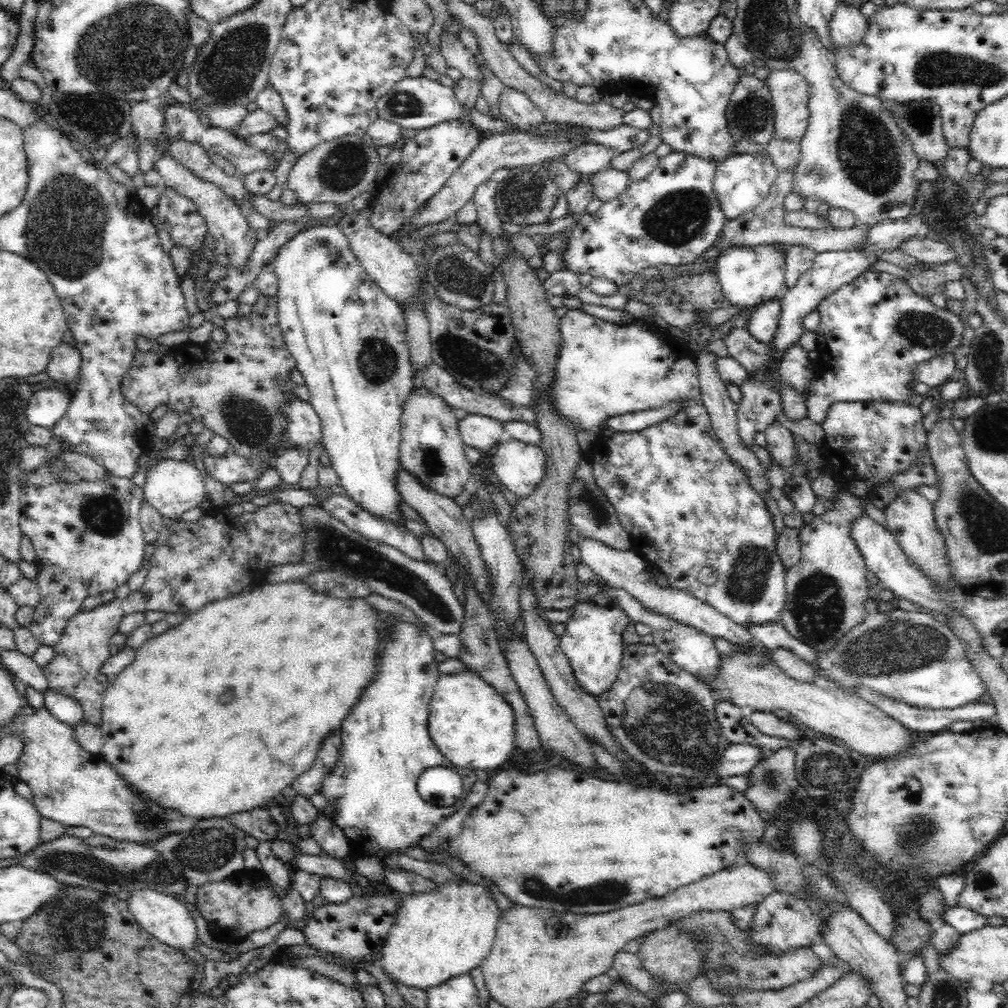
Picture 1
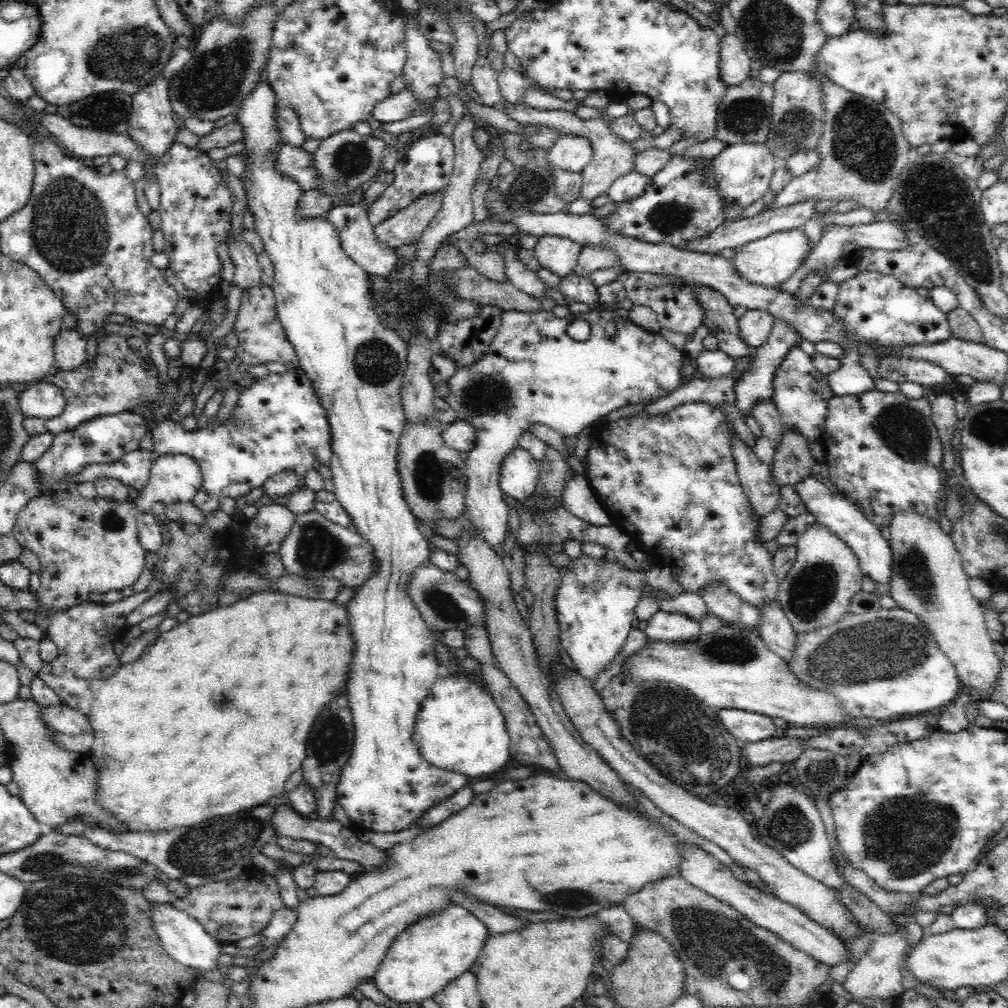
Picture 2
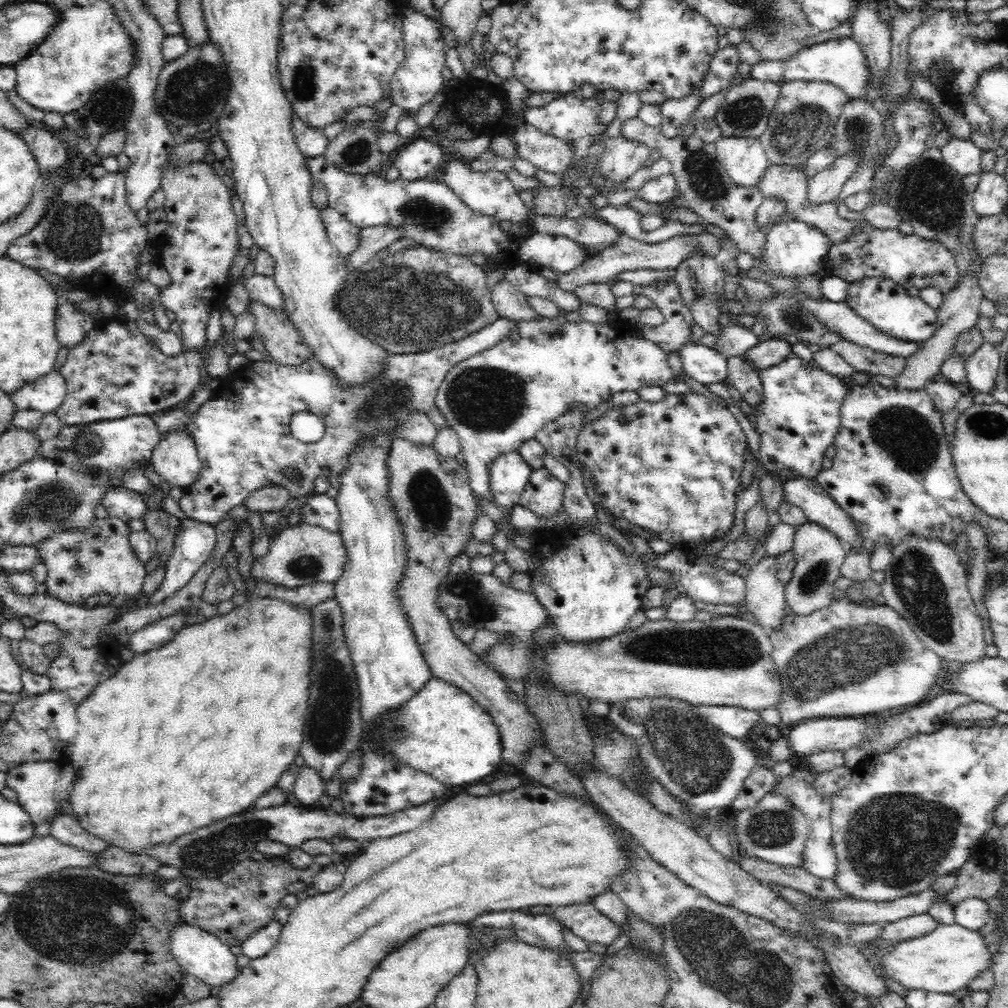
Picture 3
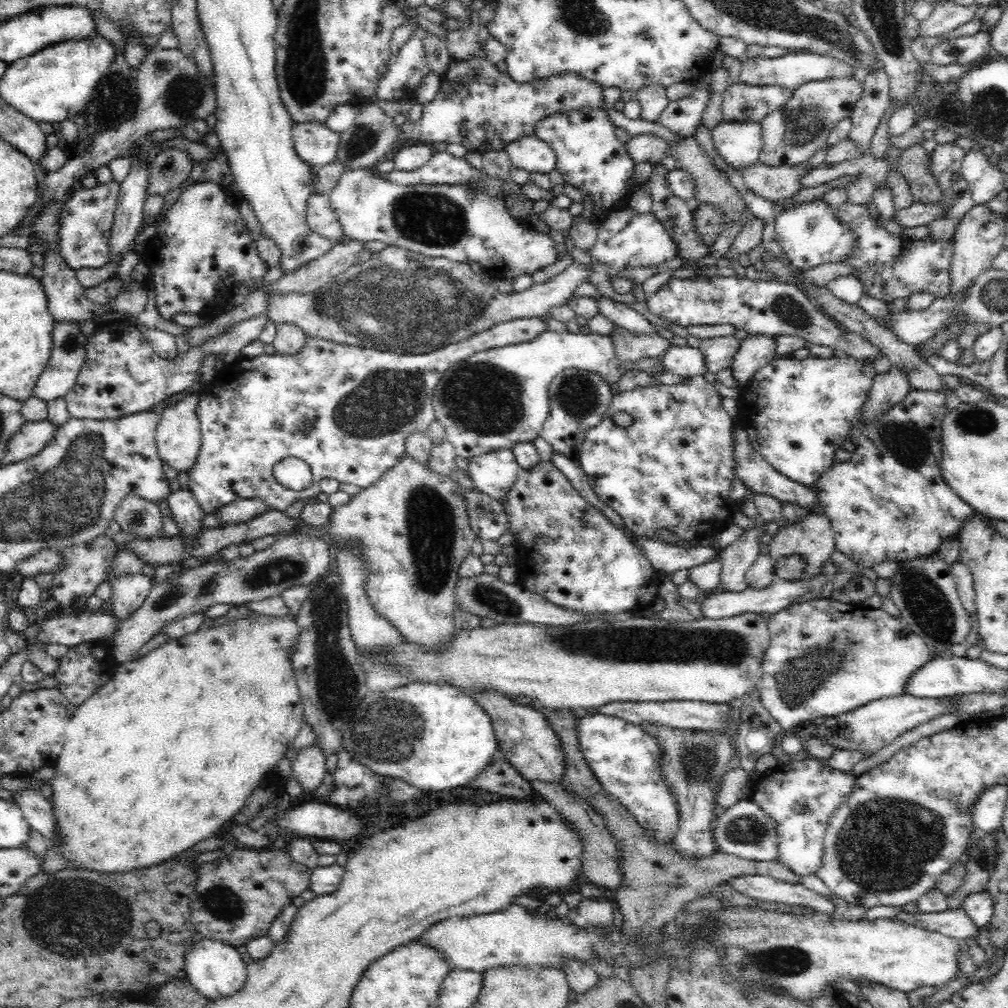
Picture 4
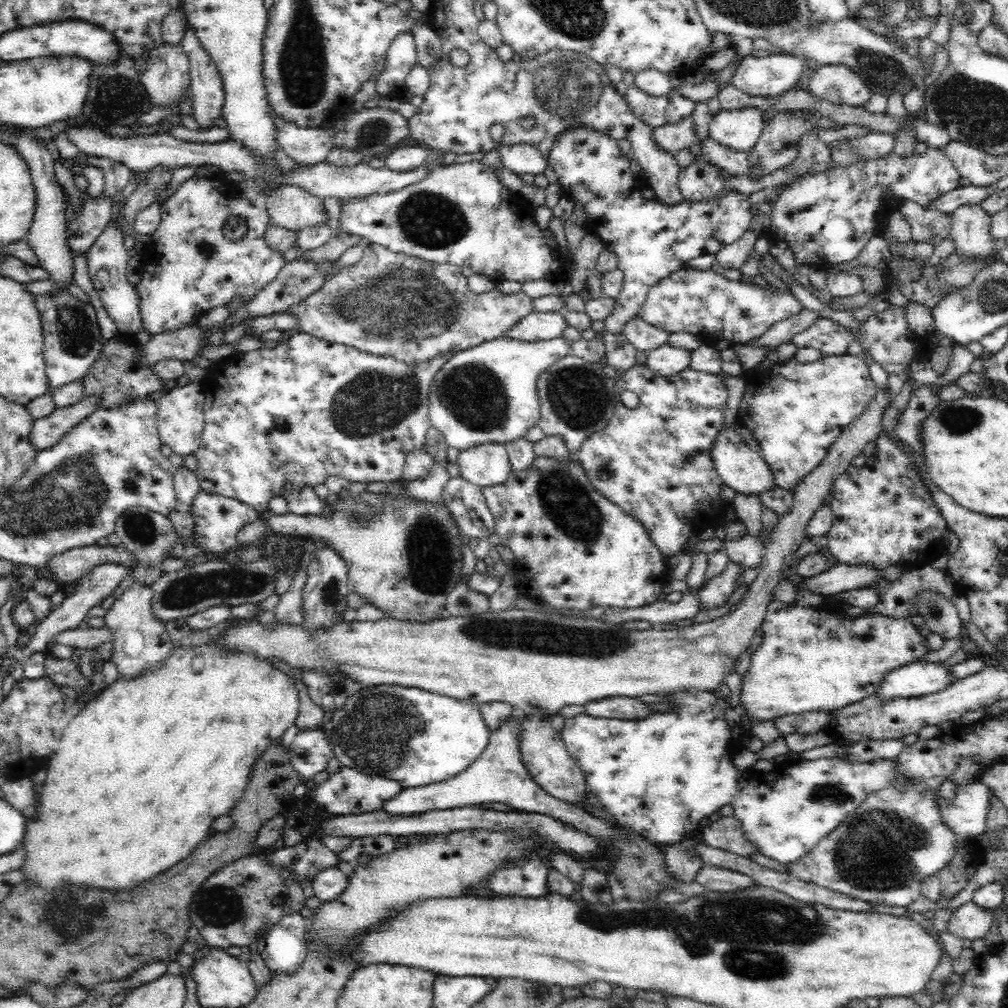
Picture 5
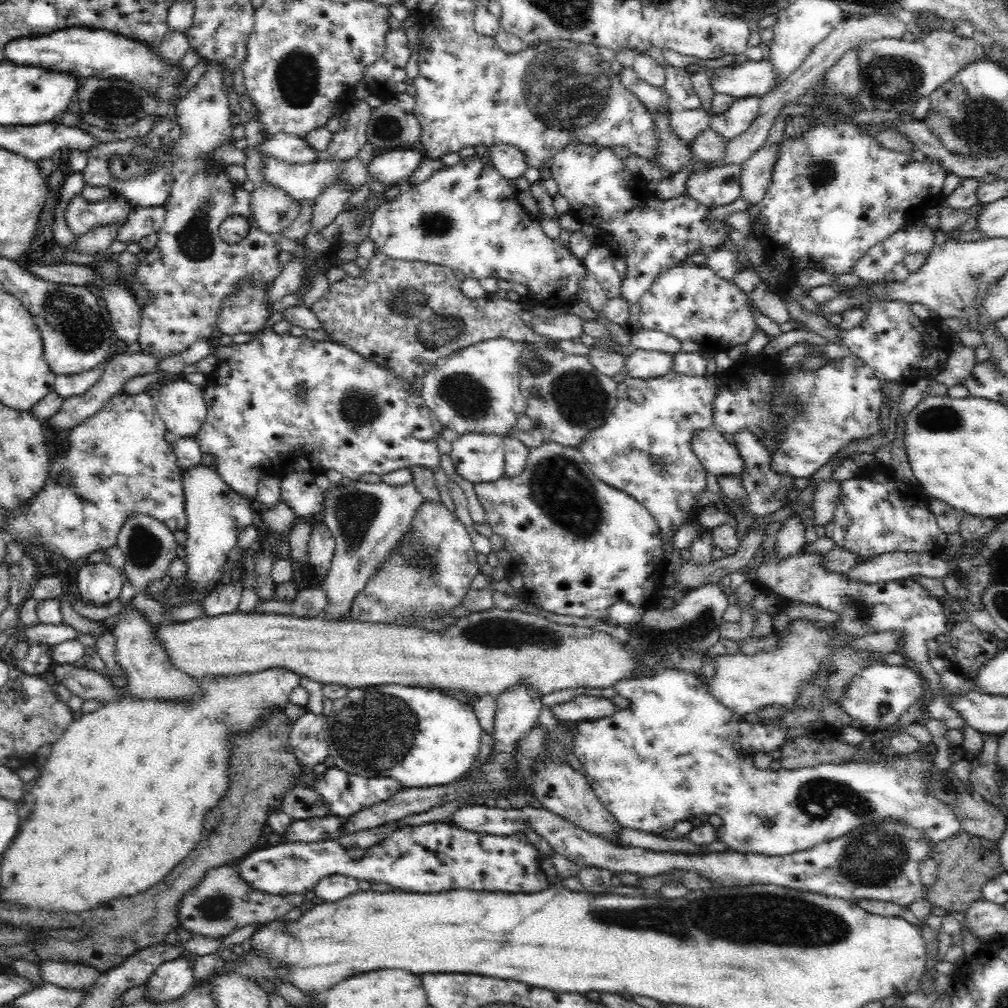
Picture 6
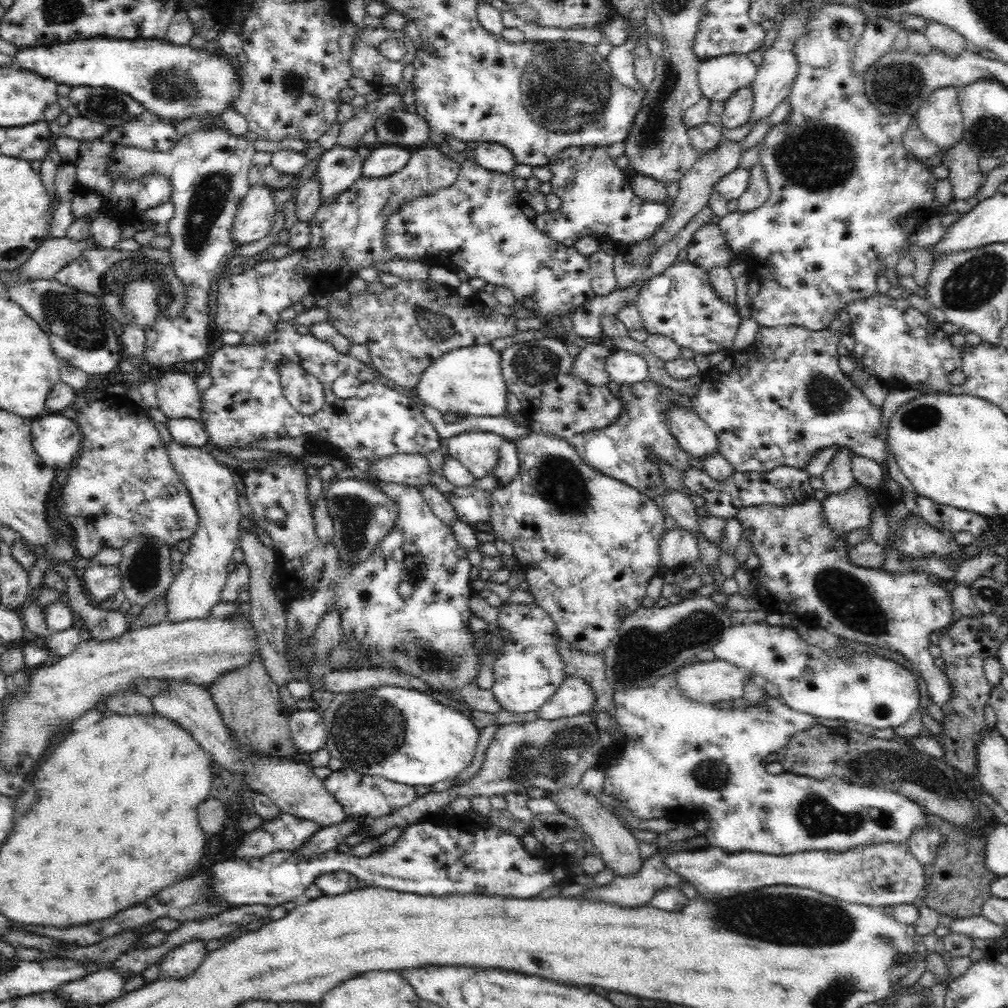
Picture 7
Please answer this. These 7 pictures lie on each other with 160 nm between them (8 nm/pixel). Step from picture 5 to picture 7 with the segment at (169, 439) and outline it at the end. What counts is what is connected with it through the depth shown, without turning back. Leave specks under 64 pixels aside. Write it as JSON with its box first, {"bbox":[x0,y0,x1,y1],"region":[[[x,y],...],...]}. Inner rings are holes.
{"bbox":[155,372,201,421],"region":[[[166,372],[158,380],[155,387],[158,395],[158,406],[170,420],[190,418],[196,421],[201,417],[201,390],[195,383],[196,375],[187,372]]]}

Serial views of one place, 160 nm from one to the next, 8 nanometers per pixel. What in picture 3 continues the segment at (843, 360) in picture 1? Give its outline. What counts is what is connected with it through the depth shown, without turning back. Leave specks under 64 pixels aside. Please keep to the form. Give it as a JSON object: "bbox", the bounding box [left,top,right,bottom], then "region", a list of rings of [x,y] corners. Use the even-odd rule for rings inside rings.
{"bbox":[844,277,937,343],"region":[[[868,277],[851,282],[844,301],[876,330],[898,340],[922,343],[936,332],[937,309],[930,308],[919,296],[909,296],[907,289],[890,279]]]}

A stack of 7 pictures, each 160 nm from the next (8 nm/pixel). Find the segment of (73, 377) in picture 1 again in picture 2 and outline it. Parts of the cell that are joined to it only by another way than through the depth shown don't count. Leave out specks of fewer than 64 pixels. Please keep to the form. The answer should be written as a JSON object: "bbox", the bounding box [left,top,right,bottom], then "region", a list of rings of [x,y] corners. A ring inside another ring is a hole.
{"bbox":[54,326,87,371],"region":[[[62,326],[54,345],[55,366],[60,371],[78,368],[86,360],[87,339],[77,327],[64,328]]]}

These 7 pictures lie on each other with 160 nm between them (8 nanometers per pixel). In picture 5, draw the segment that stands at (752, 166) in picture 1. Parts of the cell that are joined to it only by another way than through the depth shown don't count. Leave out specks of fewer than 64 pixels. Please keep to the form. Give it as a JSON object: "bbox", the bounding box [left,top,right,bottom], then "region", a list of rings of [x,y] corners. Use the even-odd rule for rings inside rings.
{"bbox":[708,105,762,152],"region":[[[754,105],[720,110],[708,122],[708,134],[728,149],[748,152],[761,135],[762,110]]]}

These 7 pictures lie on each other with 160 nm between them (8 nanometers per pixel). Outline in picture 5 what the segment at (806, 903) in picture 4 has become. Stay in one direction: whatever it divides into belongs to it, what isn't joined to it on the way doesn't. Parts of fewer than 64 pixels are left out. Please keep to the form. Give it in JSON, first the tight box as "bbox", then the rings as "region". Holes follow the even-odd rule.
{"bbox":[694,864,754,892],"region":[[[702,864],[694,881],[710,891],[728,892],[754,886],[754,881],[740,872]]]}

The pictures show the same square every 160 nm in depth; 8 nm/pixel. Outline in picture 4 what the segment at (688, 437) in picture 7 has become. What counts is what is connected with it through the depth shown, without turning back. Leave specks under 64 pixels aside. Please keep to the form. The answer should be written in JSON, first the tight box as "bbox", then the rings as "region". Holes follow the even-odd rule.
{"bbox":[733,423,822,514],"region":[[[735,423],[733,428],[733,439],[736,440],[736,444],[733,446],[733,458],[736,467],[735,478],[742,481],[742,484],[746,486],[747,490],[752,491],[756,496],[762,494],[768,494],[769,497],[776,498],[780,502],[794,503],[800,505],[802,508],[808,508],[808,506],[815,506],[811,512],[822,514],[822,506],[818,503],[817,495],[814,492],[814,488],[802,486],[798,482],[789,480],[788,477],[780,474],[776,471],[763,457],[752,449],[748,434]]]}

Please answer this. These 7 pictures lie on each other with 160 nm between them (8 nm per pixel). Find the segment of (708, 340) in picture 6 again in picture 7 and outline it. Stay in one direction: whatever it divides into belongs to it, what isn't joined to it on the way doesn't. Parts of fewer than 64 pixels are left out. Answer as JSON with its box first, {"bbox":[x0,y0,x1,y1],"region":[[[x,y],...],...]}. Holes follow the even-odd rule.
{"bbox":[636,261,740,354],"region":[[[676,261],[672,266],[650,277],[641,286],[636,306],[650,335],[662,335],[690,348],[694,354],[729,351],[740,324],[739,310],[718,297],[708,271],[694,263]]]}

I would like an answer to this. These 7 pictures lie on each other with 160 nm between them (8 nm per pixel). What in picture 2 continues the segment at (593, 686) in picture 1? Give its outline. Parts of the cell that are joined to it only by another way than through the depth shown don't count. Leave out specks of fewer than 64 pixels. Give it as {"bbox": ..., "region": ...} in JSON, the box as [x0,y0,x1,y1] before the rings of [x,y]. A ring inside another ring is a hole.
{"bbox":[557,555,685,680],"region":[[[582,555],[572,560],[569,568],[563,568],[561,582],[557,586],[557,619],[559,639],[563,650],[578,666],[579,674],[587,680],[600,674],[614,660],[634,622],[634,608],[646,589],[662,591],[668,599],[685,590],[674,580],[670,566],[626,568],[616,559],[592,559]]]}

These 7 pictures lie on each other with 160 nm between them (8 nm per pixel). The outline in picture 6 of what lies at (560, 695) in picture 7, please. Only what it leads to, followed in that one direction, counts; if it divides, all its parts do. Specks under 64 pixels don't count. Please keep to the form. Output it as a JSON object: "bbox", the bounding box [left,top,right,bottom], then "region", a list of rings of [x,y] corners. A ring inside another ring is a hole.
{"bbox":[548,695,617,724],"region":[[[576,695],[568,702],[548,707],[548,710],[553,721],[575,724],[610,716],[616,712],[617,707],[614,706],[612,700],[606,700],[606,698]]]}

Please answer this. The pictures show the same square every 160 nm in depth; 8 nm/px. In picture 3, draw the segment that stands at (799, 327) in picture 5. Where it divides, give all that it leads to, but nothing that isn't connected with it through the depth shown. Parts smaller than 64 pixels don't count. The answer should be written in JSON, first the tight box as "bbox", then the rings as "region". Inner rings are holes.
{"bbox":[726,357,762,406],"region":[[[728,357],[726,376],[750,406],[762,402],[759,371],[749,361],[743,360],[743,357]]]}

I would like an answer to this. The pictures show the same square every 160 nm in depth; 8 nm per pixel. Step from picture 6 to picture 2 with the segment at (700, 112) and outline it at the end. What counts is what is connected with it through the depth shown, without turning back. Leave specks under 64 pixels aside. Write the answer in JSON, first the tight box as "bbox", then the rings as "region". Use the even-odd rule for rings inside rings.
{"bbox":[498,102,638,200],"region":[[[516,102],[516,104],[508,104],[506,108],[498,106],[500,110],[505,112],[510,118],[520,122],[522,125],[544,125],[550,128],[558,129],[562,134],[576,134],[588,138],[593,146],[593,157],[590,162],[581,170],[583,180],[581,196],[592,200],[596,196],[600,196],[607,192],[613,185],[613,182],[621,176],[627,175],[634,171],[635,158],[638,152],[635,152],[632,143],[622,140],[616,136],[606,122],[601,119],[580,119],[575,113],[561,110],[536,110],[528,107],[524,102]]]}

